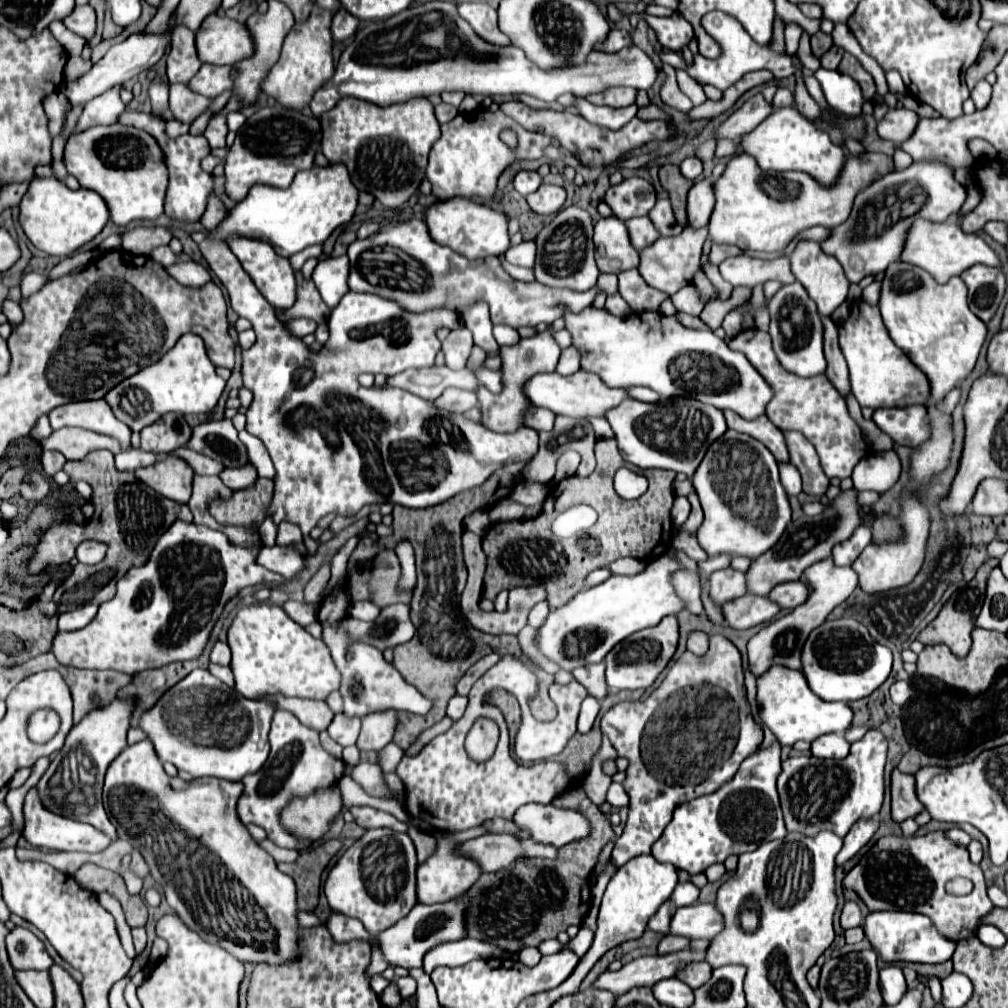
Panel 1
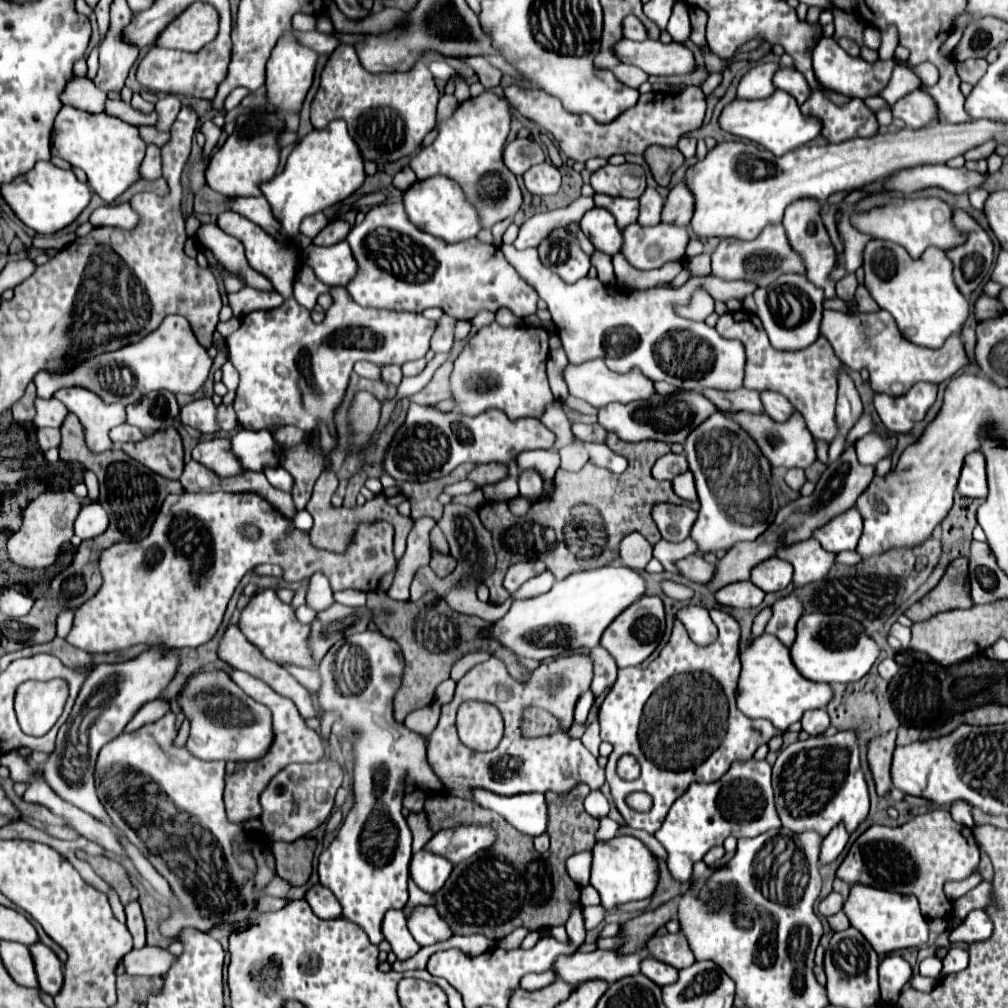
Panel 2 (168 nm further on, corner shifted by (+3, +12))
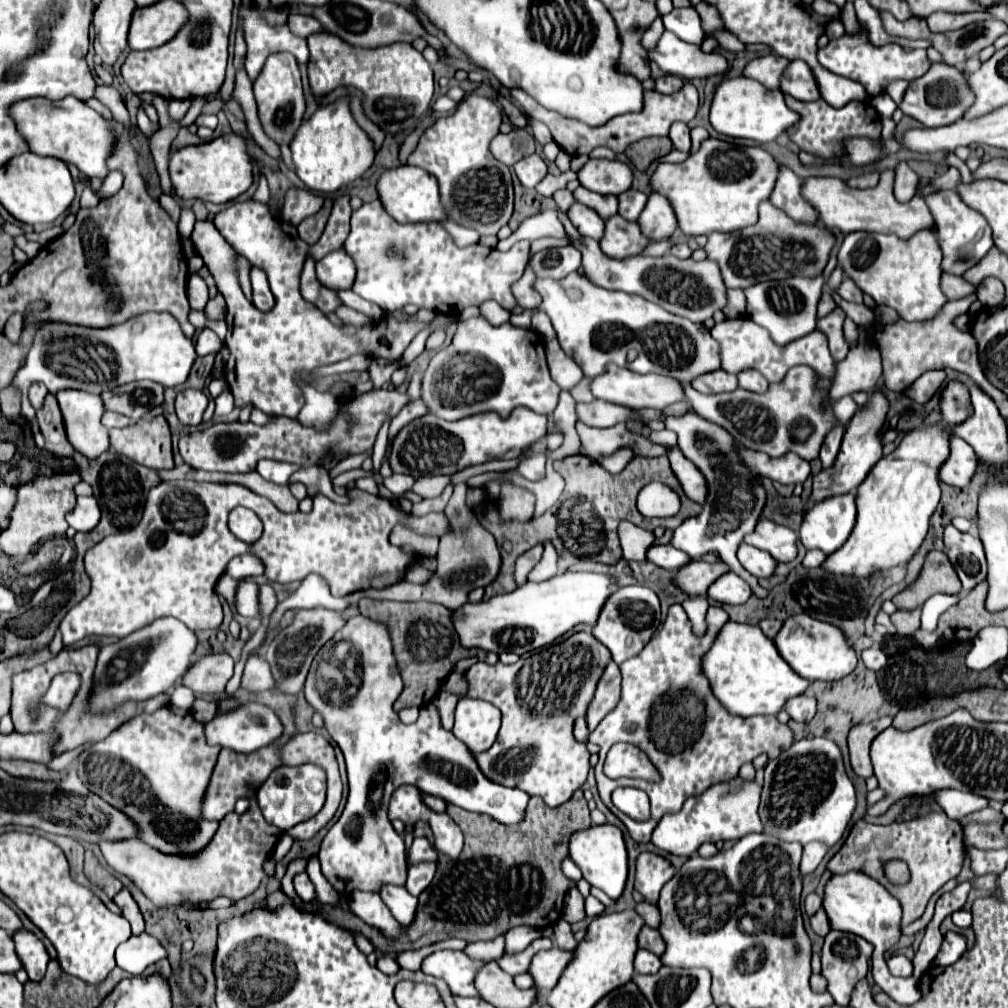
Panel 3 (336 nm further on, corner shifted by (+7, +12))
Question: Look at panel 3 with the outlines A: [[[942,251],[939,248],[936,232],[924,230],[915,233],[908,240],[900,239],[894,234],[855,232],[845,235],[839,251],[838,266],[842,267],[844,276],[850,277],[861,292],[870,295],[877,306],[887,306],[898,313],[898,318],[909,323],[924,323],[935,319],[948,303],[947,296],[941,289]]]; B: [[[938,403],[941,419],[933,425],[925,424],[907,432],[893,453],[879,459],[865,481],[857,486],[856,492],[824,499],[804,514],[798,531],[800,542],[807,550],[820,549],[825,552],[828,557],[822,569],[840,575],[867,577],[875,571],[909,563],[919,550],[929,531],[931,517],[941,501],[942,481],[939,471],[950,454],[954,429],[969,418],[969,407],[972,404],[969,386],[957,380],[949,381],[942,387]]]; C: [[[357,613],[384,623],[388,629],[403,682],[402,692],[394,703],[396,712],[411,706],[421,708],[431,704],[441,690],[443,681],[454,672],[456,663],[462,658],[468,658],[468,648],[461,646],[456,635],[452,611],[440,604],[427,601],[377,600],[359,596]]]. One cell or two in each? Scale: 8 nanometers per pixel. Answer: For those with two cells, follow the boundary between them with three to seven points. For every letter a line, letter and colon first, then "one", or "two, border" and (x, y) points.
A: one
B: two, border (854, 493), (856, 511), (854, 526), (844, 543), (828, 556)
C: one

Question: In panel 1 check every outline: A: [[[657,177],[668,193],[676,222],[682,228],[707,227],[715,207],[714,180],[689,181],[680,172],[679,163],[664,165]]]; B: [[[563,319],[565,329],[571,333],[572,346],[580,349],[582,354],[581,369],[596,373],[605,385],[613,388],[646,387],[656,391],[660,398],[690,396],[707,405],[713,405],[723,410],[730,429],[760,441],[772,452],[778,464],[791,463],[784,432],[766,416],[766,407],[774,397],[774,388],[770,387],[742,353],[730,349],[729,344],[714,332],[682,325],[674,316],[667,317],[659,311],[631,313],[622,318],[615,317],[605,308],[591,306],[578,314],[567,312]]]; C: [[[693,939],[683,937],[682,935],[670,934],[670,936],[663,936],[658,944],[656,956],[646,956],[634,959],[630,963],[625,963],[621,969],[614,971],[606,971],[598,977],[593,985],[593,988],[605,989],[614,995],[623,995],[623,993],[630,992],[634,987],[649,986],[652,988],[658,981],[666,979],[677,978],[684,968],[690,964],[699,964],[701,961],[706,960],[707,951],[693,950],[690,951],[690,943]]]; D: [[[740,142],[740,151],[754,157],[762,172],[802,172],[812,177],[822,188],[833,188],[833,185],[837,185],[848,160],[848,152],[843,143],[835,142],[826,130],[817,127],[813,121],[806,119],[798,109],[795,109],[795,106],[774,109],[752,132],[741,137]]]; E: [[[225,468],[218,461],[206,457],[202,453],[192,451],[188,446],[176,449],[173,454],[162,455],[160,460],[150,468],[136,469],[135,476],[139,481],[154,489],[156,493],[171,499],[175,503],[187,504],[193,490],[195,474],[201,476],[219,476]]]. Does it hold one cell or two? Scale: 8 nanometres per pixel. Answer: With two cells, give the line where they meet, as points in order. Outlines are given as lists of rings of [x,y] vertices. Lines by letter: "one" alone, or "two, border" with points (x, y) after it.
A: two, border (694, 182), (686, 195), (686, 215), (689, 225)
B: two, border (723, 410), (728, 409), (736, 412), (746, 419), (765, 416)
C: two, border (688, 950), (680, 949), (666, 954), (657, 954)
D: one
E: two, border (172, 455), (181, 458), (195, 473)

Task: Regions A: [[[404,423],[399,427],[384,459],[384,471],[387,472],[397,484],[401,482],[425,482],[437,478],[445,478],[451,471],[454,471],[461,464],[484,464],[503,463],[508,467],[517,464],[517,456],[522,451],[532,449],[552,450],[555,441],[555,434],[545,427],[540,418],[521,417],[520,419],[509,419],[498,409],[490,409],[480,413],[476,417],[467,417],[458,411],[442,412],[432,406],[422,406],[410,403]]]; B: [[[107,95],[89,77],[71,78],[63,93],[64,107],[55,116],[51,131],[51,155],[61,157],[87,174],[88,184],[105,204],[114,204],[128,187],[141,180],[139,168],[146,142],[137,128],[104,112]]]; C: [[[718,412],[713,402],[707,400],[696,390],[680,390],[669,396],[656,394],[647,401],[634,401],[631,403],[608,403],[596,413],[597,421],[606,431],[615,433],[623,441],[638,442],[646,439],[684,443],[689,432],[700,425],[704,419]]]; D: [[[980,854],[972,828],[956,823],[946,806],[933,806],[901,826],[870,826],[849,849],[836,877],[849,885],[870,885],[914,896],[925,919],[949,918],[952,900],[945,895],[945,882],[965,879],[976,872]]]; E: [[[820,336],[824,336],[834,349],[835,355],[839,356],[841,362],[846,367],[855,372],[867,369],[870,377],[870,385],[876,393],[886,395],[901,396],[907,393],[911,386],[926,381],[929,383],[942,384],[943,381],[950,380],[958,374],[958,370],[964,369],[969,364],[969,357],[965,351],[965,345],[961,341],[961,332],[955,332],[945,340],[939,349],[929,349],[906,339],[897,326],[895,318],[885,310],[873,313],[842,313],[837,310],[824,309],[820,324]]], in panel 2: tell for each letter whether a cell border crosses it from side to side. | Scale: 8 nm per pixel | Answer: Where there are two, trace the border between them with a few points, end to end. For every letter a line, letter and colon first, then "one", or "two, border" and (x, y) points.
A: one
B: two, border (64, 105), (70, 104), (91, 112), (103, 112)
C: one
D: one
E: one

